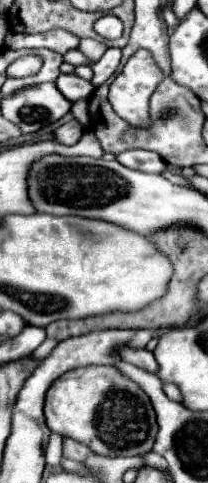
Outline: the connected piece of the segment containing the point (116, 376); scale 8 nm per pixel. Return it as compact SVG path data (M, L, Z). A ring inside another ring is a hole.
M89 365L63 373L49 387L43 409L47 427L53 433L75 439L99 455L143 455L151 451L157 437L157 421L149 397L113 365Z

